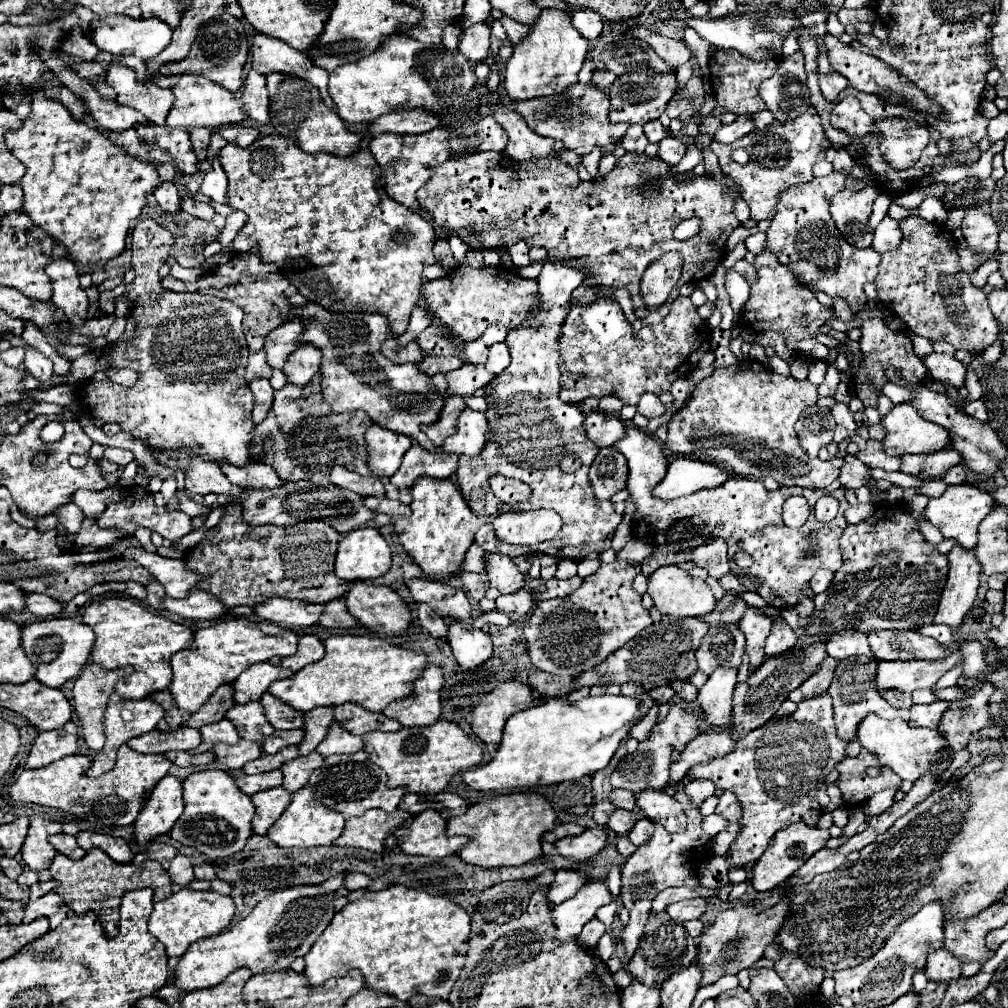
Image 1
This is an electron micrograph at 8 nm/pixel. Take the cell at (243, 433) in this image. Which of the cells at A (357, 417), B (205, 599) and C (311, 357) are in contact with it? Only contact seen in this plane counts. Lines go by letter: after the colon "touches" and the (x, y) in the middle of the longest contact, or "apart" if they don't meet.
A: touches (251, 441)
B: apart
C: apart

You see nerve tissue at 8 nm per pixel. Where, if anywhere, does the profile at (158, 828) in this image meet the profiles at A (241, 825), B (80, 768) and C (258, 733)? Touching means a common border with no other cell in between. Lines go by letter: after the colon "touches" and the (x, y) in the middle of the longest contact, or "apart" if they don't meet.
A: touches (183, 809)
B: touches (147, 797)
C: apart

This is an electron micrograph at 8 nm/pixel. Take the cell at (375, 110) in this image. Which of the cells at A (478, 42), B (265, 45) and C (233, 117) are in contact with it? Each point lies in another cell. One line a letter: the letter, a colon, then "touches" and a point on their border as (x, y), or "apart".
A: touches (465, 57)
B: touches (329, 93)
C: apart

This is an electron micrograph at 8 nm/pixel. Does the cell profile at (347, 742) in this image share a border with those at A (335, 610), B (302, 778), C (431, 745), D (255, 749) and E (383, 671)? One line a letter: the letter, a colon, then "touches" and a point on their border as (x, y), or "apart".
A: apart
B: touches (319, 753)
C: touches (363, 742)
D: apart
E: apart

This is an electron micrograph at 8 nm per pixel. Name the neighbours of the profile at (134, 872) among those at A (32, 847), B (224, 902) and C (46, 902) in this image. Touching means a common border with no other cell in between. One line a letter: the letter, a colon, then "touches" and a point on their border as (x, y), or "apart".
A: touches (51, 861)
B: touches (164, 898)
C: touches (62, 897)

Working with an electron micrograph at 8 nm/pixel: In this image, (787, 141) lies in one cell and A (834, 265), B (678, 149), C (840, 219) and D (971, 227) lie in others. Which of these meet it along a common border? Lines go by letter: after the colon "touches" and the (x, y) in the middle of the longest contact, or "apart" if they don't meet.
A: touches (783, 191)
B: apart
C: apart
D: apart

